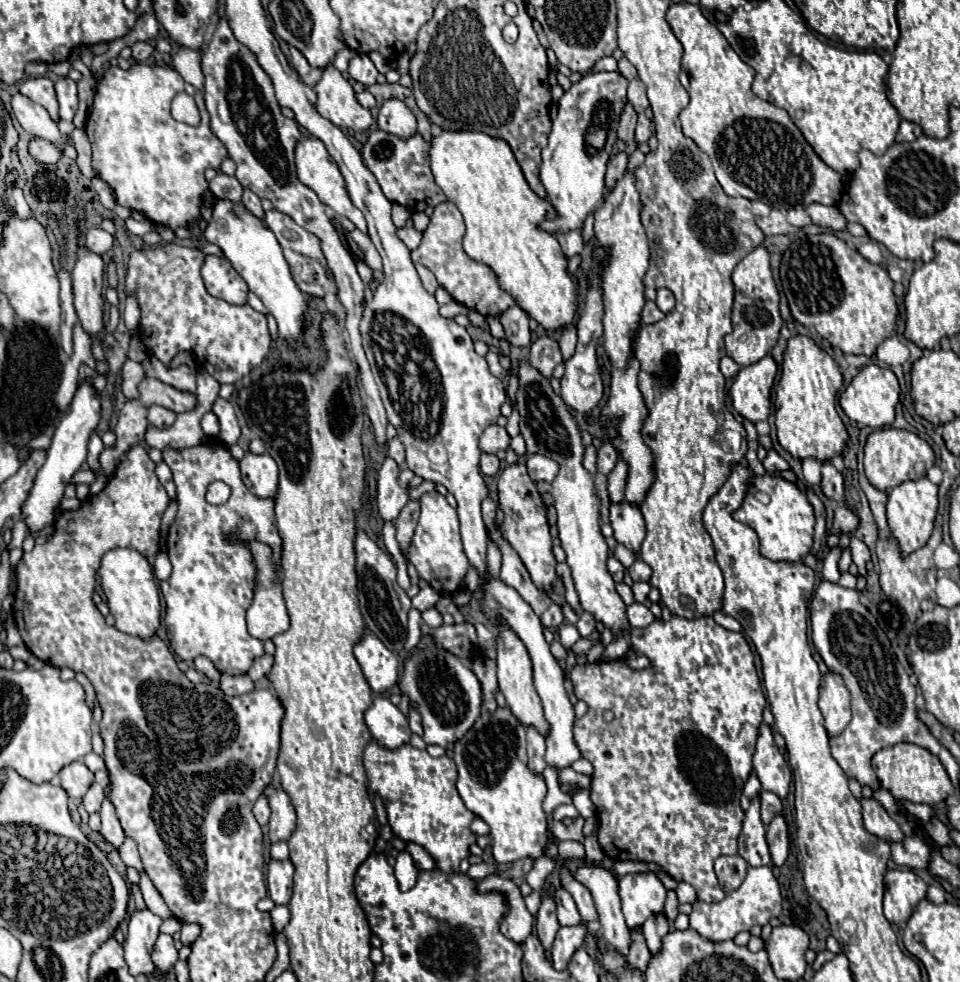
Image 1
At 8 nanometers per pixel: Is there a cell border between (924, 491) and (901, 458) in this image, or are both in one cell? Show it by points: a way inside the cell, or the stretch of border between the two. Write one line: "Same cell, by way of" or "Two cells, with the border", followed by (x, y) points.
Two cells, with the border (887, 492), (890, 492), (894, 487), (906, 481), (916, 481), (916, 479), (926, 476)

